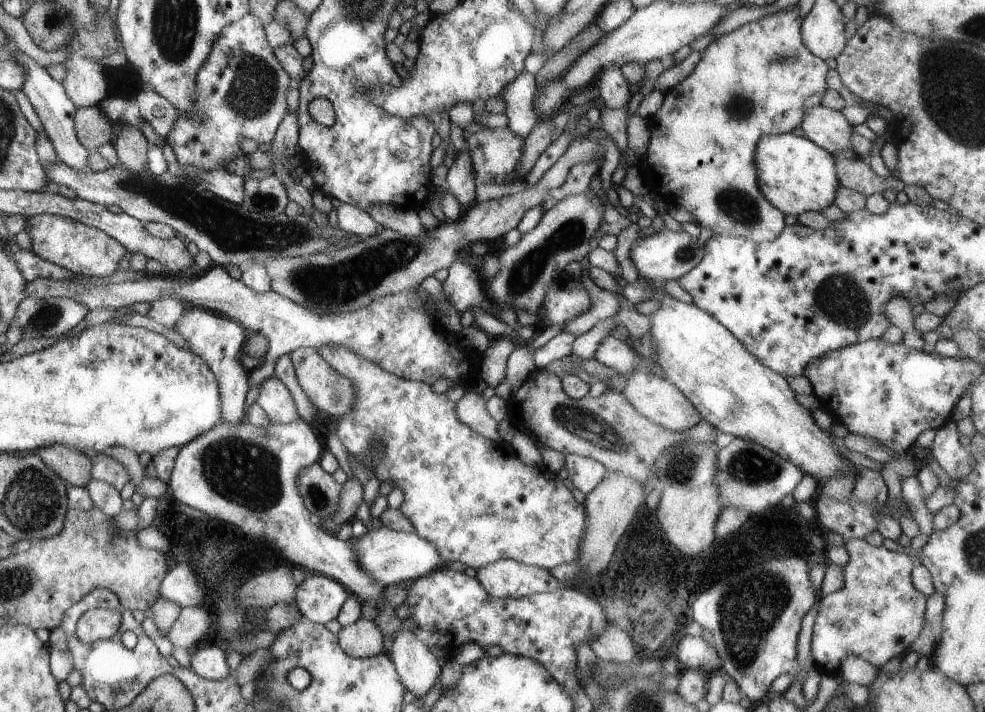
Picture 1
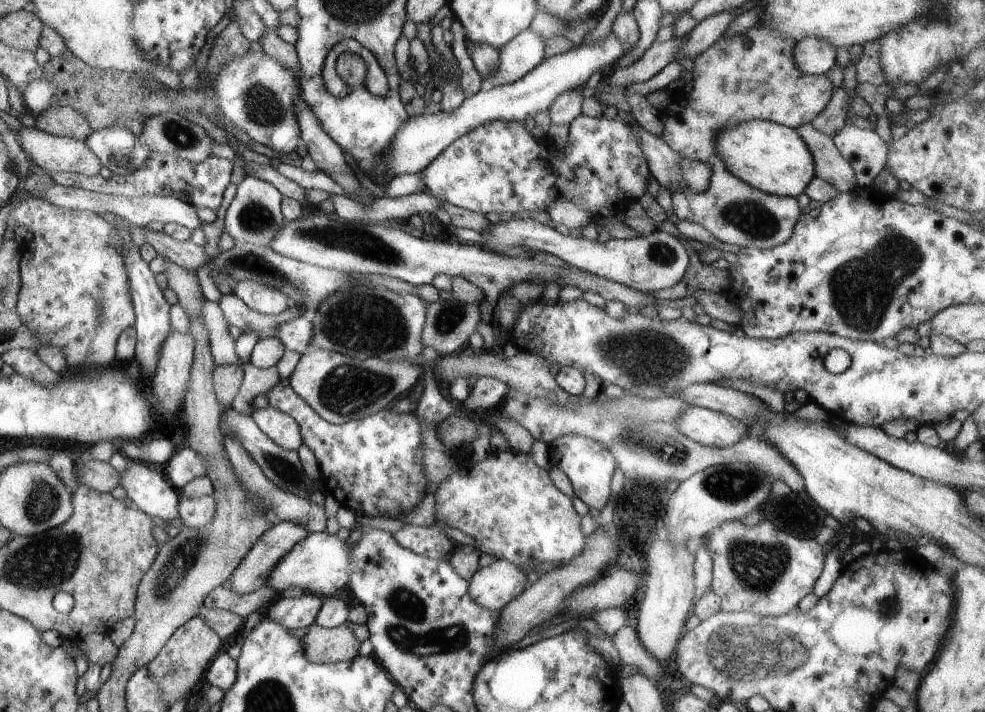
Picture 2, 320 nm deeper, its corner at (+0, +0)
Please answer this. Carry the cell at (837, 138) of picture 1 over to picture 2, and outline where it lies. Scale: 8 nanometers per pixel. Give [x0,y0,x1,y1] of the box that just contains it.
[833,124,889,187]

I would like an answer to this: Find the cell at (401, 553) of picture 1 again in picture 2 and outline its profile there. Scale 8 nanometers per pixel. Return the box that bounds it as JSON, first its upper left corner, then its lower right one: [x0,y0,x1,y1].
[267,530,352,597]

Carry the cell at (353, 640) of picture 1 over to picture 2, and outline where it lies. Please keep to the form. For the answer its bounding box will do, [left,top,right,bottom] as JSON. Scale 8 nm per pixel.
[300,624,361,664]

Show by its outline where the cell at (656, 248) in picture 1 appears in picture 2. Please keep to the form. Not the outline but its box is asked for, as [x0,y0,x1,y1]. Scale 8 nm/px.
[481,219,688,293]

